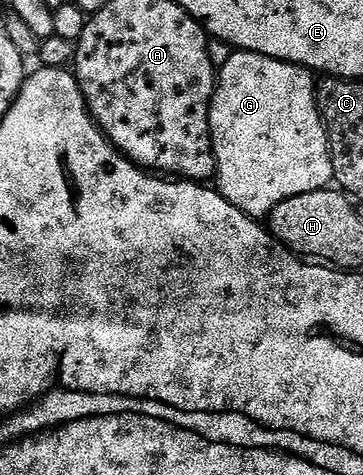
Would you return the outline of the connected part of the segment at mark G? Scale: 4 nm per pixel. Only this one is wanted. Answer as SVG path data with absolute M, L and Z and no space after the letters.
M233 50L230 62L218 69L216 96L213 97L210 105L212 152L216 158L214 183L221 197L226 201L230 201L230 205L234 205L234 209L246 213L254 220L264 221L271 215L275 207L282 205L282 201L286 201L290 197L302 197L302 193L314 193L315 191L325 190L333 182L332 154L328 152L328 134L324 128L324 118L320 116L320 107L316 103L317 86L318 83L314 78L313 72L306 70L305 67L299 67L286 61L278 61L274 57L266 57L258 54L256 51Z

